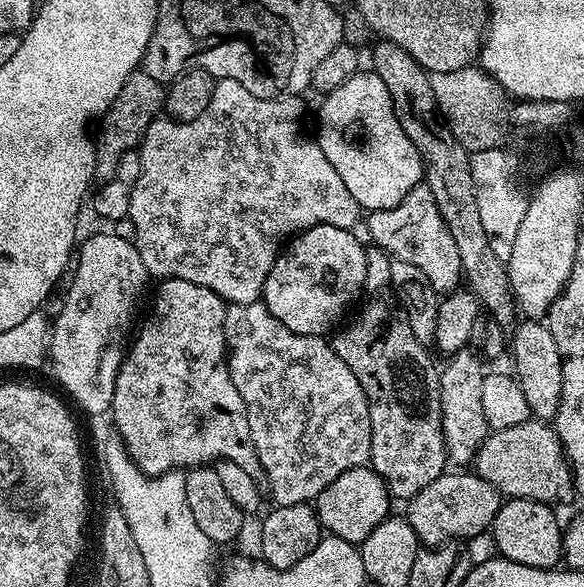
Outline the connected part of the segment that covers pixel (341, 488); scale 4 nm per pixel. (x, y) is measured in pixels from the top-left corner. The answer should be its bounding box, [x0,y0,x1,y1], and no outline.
[316,465,392,545]

